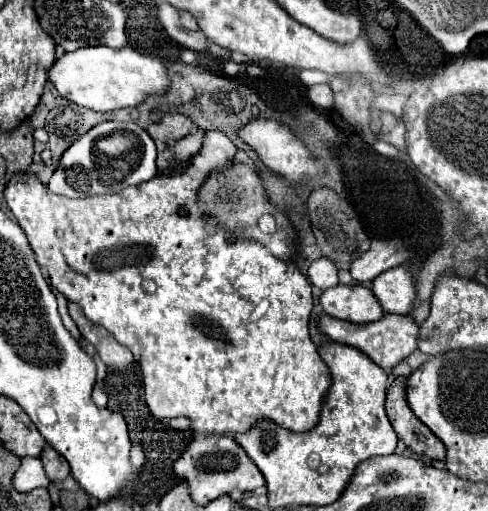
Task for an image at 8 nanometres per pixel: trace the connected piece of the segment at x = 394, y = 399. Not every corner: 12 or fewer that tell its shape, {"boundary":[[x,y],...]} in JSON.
{"boundary":[[408,376],[386,396],[388,418],[404,444],[436,460],[444,446],[406,402]]}

